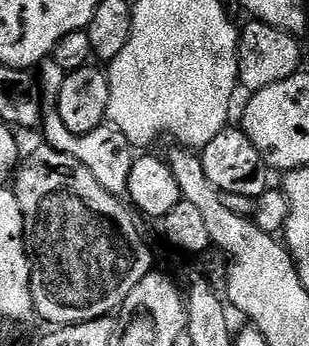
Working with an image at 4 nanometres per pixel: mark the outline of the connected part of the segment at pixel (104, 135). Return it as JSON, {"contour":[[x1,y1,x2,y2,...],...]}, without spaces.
{"contour":[[52,57,40,64,41,71,42,121,40,132,42,131,43,137,46,138,43,139,45,146,56,149,60,153,68,153,68,157,76,157,76,161,80,161,80,165,84,165,84,169,88,169,88,173,92,173,92,177,96,177,96,181,100,181,100,185,104,185,104,189,108,189,108,193,119,197,125,196,128,189,128,177,132,177,132,165,136,158,134,144,128,141,128,137,124,137,124,133,113,129,99,129,83,135,72,133,68,129,68,125,64,125,64,121,60,121,58,112,58,94,60,85,64,85,67,71,60,69,60,65,56,65,56,61]]}

